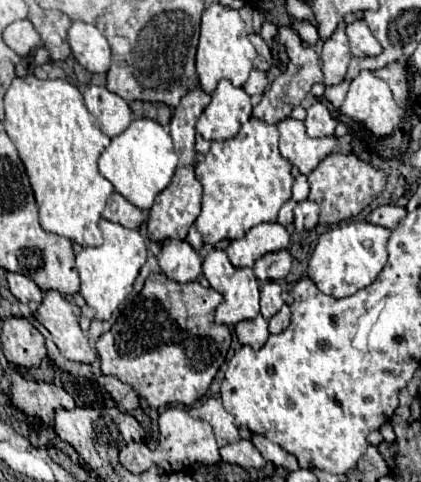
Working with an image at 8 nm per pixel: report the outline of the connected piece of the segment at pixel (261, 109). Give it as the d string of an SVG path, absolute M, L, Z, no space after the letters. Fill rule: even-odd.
M279 27L279 41L287 47L287 55L289 55L289 65L287 69L271 83L271 87L263 93L263 99L253 107L253 117L255 119L261 119L269 125L277 125L279 121L287 119L293 111L293 107L297 107L305 95L311 91L311 85L313 83L323 83L323 71L321 71L321 65L319 65L319 57L317 53L301 41L299 33L293 31L291 27Z

